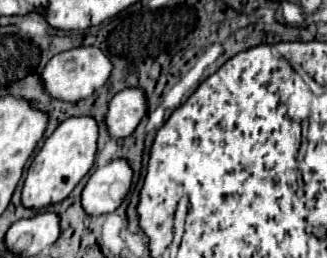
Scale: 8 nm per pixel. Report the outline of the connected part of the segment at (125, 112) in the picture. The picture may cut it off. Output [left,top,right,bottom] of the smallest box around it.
[105,87,147,139]

